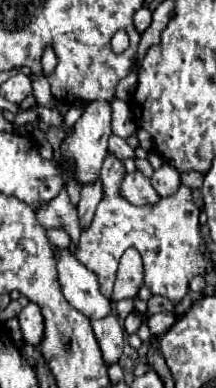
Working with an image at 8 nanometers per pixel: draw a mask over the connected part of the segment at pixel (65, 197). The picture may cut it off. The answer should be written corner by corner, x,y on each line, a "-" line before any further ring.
65,189
53,201
49,201
43,209
37,211
37,219
45,229
63,229
69,233
75,245
79,243
81,225
79,225
77,207
71,203
69,193

